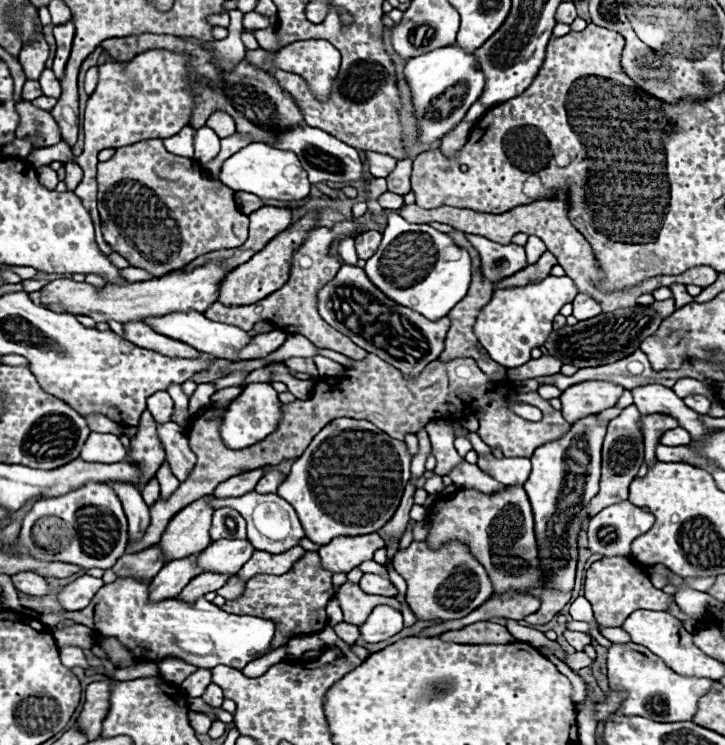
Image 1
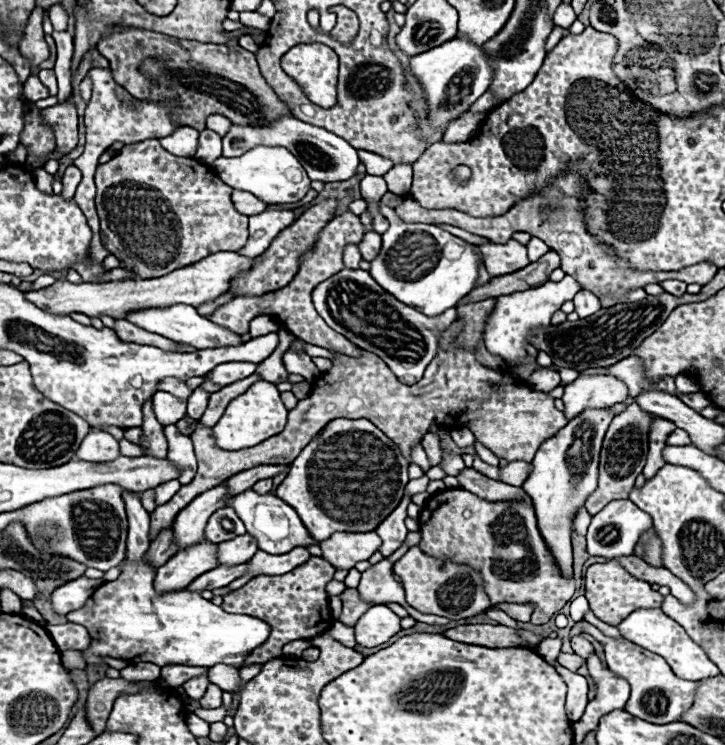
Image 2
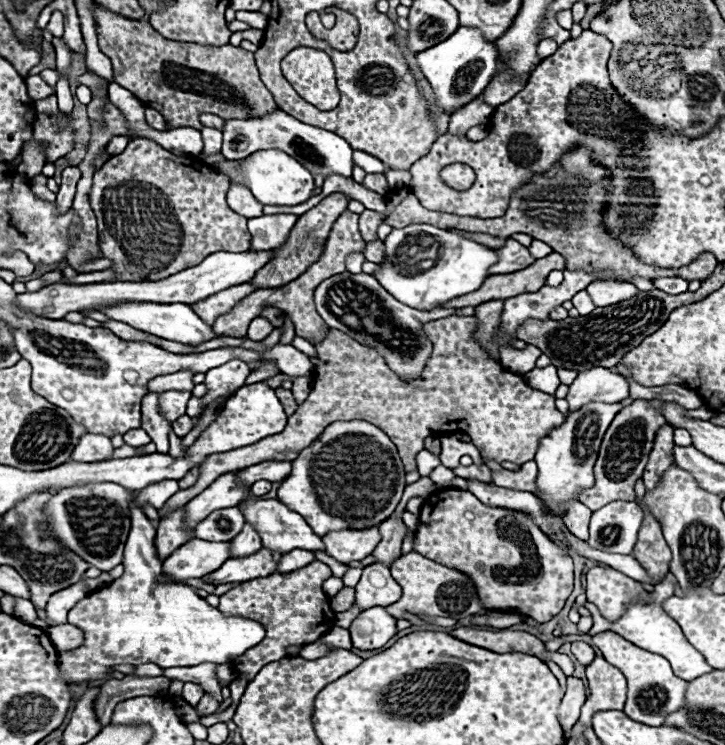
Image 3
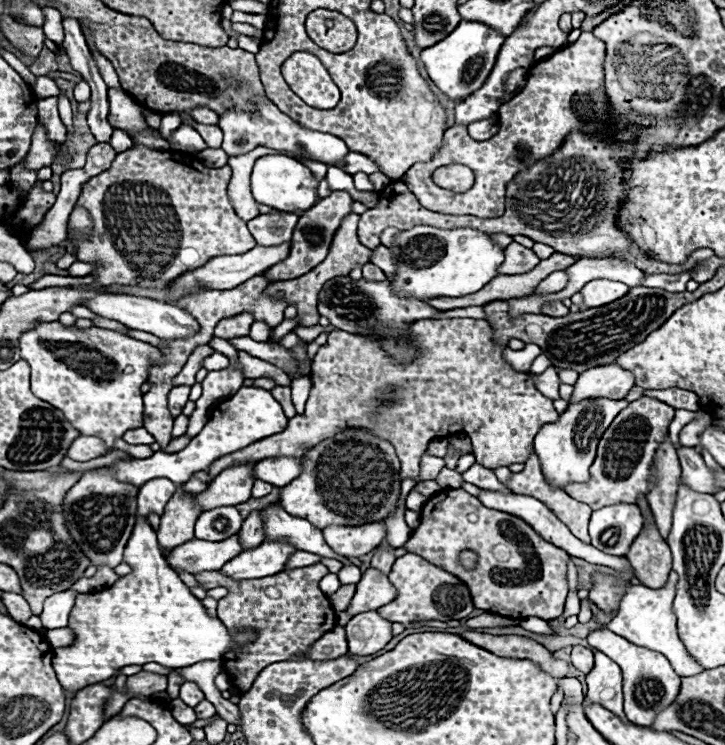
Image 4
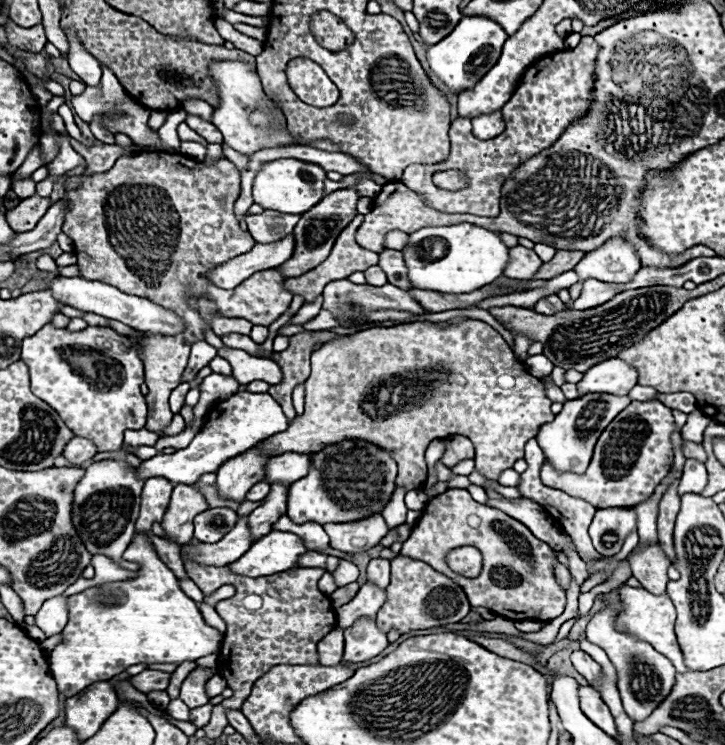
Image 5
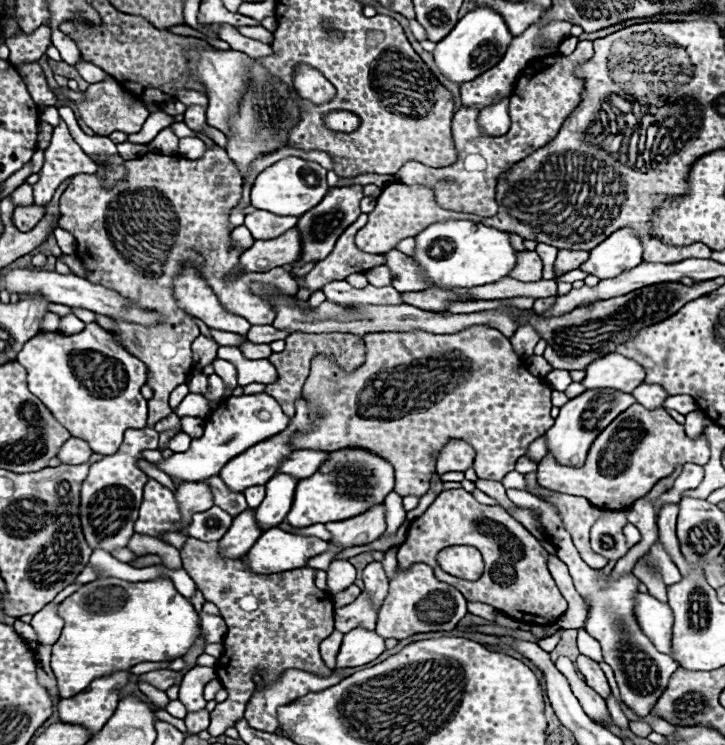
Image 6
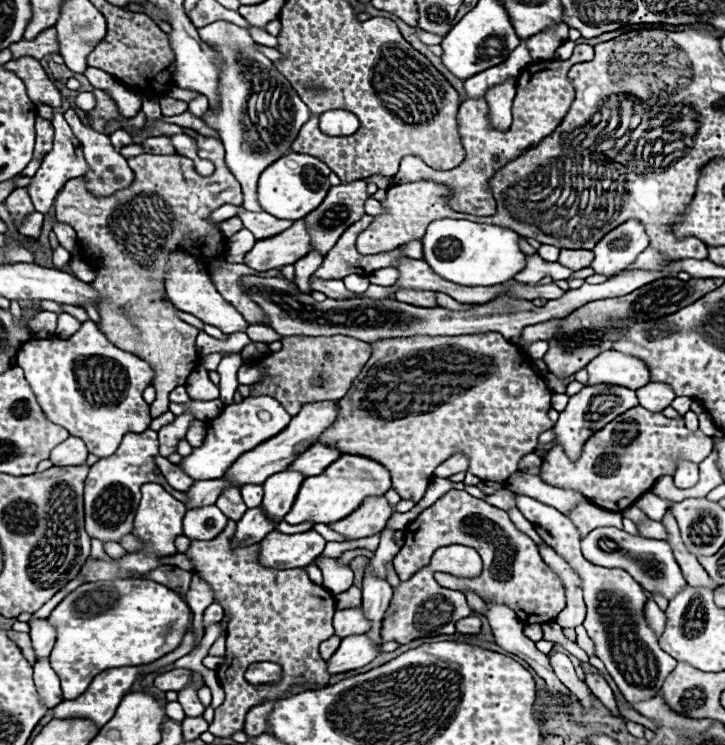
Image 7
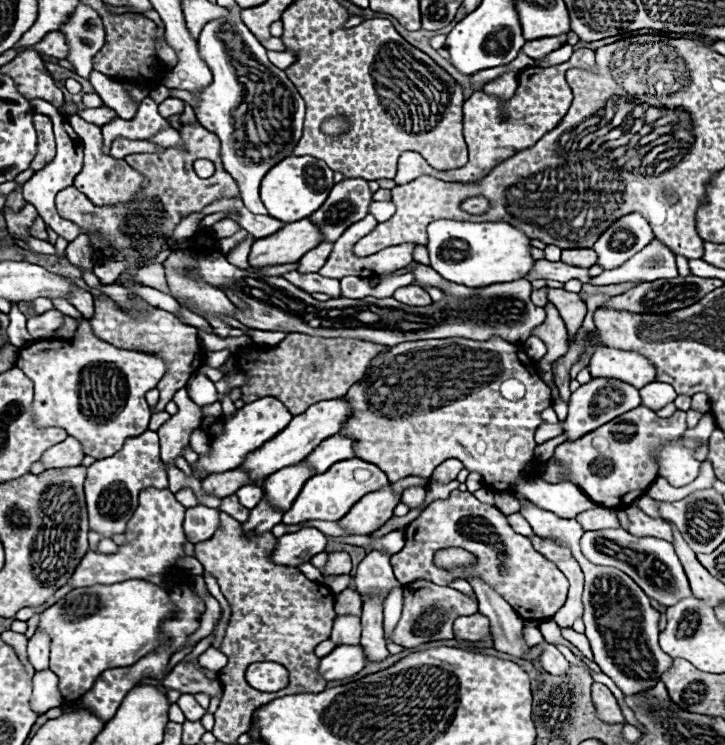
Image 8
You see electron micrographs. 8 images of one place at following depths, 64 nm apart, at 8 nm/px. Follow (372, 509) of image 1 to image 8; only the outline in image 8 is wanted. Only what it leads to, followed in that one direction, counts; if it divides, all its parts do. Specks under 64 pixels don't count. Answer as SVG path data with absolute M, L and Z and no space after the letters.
M360 458L336 462L334 466L330 466L330 470L326 470L326 474L316 474L304 484L304 488L298 494L298 498L294 500L292 508L284 512L282 522L284 524L298 524L298 522L306 522L306 520L338 522L350 512L350 508L362 496L366 496L368 492L380 490L384 484L388 484L386 474L378 466L374 466L370 462L364 462Z

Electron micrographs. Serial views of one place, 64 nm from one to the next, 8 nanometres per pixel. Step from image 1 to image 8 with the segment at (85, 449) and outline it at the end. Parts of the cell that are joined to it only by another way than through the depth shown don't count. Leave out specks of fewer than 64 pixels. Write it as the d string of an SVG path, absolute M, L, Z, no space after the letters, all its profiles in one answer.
M68 436L64 442L46 450L46 454L42 454L40 462L48 470L50 466L80 466L82 458L84 458L84 454L82 454L80 442L76 438Z

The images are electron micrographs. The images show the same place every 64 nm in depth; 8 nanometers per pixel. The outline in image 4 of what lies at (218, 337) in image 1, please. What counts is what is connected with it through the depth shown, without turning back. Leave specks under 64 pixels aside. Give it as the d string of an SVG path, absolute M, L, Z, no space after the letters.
M102 290L102 292L94 294L94 298L86 298L86 302L82 302L82 306L86 306L88 310L92 310L98 316L122 322L134 330L150 332L158 338L186 338L186 336L194 336L198 332L198 322L188 312L184 312L178 306L170 306L170 304L150 300L150 298L138 298L138 296L128 296L128 294L112 294L108 290Z

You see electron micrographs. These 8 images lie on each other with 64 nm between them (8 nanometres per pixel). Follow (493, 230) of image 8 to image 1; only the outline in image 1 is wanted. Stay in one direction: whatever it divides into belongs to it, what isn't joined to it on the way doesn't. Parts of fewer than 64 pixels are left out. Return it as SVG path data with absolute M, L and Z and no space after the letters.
M388 212L388 226L376 254L366 260L368 278L394 302L412 308L428 320L446 316L468 292L472 280L470 254L448 234L428 224L410 224L396 212Z

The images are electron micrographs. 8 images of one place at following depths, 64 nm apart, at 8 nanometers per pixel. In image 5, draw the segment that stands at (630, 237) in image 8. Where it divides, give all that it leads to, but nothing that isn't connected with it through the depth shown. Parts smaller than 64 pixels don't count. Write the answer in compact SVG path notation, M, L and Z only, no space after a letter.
M618 236L586 254L574 270L580 274L580 282L586 278L596 278L602 282L630 282L636 270L640 270L640 262L636 246Z

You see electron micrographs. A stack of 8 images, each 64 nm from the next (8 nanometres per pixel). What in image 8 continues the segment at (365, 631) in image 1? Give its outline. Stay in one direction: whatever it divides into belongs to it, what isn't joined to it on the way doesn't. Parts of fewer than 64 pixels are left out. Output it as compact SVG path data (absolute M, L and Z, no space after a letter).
M360 644L358 646L338 646L328 656L320 658L318 674L322 674L326 682L344 680L344 678L358 674L364 666L366 666L366 656Z

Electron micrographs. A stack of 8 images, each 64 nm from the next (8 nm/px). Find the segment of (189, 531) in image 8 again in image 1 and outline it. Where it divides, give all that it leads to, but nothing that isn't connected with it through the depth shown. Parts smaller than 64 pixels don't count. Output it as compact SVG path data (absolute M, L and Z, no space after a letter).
M218 508L214 510L212 516L212 526L210 526L210 538L216 540L234 540L234 538L246 538L246 522L244 518L232 510L232 508Z

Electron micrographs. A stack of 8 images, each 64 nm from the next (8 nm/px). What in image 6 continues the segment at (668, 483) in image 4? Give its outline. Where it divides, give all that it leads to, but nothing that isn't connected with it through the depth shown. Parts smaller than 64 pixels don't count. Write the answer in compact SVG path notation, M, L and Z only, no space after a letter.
M666 504L662 508L658 516L658 530L660 530L658 540L666 546L672 562L680 568L680 574L686 576L690 574L690 570L694 570L694 566L690 566L690 562L686 562L684 554L680 552L678 538L676 538L676 514L678 514L678 504Z

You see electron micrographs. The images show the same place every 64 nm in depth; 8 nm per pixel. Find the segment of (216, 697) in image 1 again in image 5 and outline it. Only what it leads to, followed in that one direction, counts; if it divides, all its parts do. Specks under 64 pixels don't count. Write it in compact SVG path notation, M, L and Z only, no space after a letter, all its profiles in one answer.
M204 704L200 708L194 708L190 710L190 722L196 726L196 728L202 728L206 726L206 722L210 720L210 714L212 714L212 706L210 704Z

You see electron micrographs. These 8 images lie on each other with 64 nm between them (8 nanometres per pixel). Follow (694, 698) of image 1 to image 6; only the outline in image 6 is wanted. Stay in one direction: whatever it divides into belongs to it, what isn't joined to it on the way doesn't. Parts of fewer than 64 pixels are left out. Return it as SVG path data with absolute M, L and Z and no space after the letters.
M506 490L506 494L518 508L526 508L540 520L542 528L546 530L546 536L550 538L548 542L556 550L556 556L570 568L576 590L590 602L586 632L600 642L604 662L610 664L610 668L614 670L622 700L638 716L646 716L650 712L650 706L656 704L658 698L662 696L662 692L666 690L668 680L670 680L672 672L678 668L678 664L668 654L662 654L656 650L656 646L650 642L650 638L646 638L646 634L642 634L642 628L638 626L638 622L634 618L634 598L638 594L640 580L634 574L624 574L618 580L612 578L612 572L608 576L600 576L600 570L590 568L580 558L580 552L576 550L570 532L562 526L562 518L560 518L558 510L554 510L554 506L550 506L548 502L536 498L528 492L522 492L522 490Z

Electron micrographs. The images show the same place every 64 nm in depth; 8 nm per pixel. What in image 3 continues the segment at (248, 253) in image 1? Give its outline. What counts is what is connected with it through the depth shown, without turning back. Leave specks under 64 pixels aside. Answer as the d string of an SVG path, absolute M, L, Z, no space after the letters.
M262 214L258 218L248 220L248 228L252 234L250 250L272 250L286 242L290 230L298 216L294 214Z

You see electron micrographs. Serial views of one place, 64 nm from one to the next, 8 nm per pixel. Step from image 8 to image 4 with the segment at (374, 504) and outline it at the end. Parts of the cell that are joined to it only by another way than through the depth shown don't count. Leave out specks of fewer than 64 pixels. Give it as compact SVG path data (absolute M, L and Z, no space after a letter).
M368 522L366 526L326 526L324 538L338 556L364 556L374 550L386 536L384 522Z

